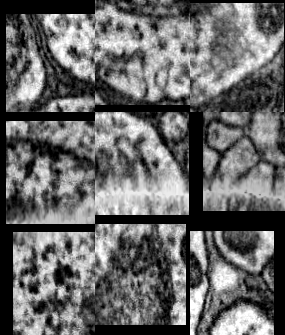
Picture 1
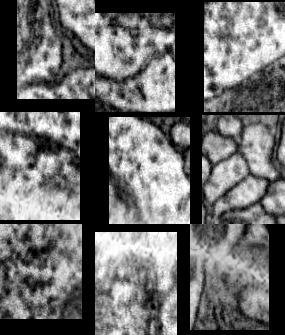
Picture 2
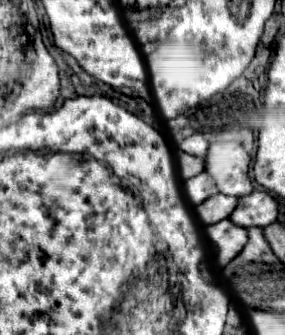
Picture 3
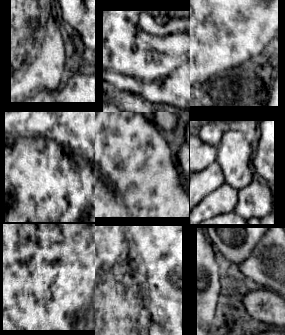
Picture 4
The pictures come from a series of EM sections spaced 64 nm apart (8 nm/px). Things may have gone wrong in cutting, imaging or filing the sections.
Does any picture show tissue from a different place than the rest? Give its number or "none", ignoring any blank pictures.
none

